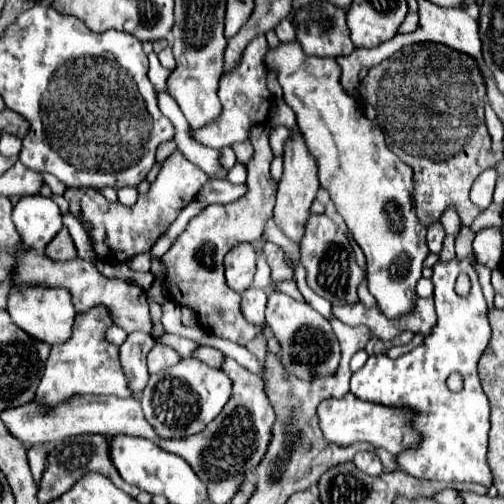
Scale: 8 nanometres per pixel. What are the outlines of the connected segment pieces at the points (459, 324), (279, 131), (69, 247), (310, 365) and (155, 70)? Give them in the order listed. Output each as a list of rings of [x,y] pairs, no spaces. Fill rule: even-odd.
[[[470,253],[466,259],[450,259],[450,261],[436,261],[432,271],[432,283],[434,283],[434,303],[438,313],[438,323],[432,329],[432,333],[424,339],[424,343],[416,349],[412,349],[406,355],[400,355],[398,359],[390,359],[388,355],[372,355],[364,363],[362,369],[352,373],[350,379],[350,391],[364,401],[380,403],[386,407],[400,407],[414,411],[414,431],[420,435],[420,443],[416,447],[404,449],[396,461],[402,471],[410,473],[418,479],[436,479],[436,481],[448,481],[448,483],[480,483],[484,487],[492,485],[492,473],[486,463],[486,451],[488,451],[488,431],[490,431],[490,403],[484,395],[478,379],[478,361],[491,339],[492,330],[488,320],[488,307],[478,283],[478,275],[474,269],[476,255]],[[460,273],[466,273],[472,281],[472,289],[468,295],[458,295],[454,285],[456,277]],[[460,371],[464,377],[464,389],[460,393],[454,393],[446,387],[446,379],[450,373]]]
[[[276,127],[276,129],[272,129],[272,133],[270,133],[270,147],[272,147],[274,155],[282,155],[284,143],[288,141],[290,135],[292,135],[292,129],[288,129],[288,127]]]
[[[62,227],[58,231],[56,239],[52,239],[52,243],[46,247],[46,255],[50,259],[62,259],[62,261],[76,257],[76,247],[74,247],[74,241],[66,227]]]
[[[270,293],[266,305],[266,325],[280,343],[280,363],[288,373],[304,381],[336,373],[340,363],[340,343],[332,331],[330,321],[314,311],[308,303],[294,301],[284,293]]]
[[[150,53],[148,55],[150,59],[150,69],[148,69],[148,79],[152,81],[156,93],[168,93],[168,75],[172,75],[170,69],[162,67],[156,53]]]

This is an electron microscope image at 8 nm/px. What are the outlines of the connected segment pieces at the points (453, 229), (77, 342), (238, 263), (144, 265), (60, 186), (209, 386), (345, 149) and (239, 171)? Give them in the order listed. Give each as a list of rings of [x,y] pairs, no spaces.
[[[450,207],[448,211],[444,211],[444,215],[440,217],[440,223],[442,223],[442,227],[444,227],[446,235],[458,233],[458,231],[460,231],[460,227],[462,227],[462,223],[460,223],[460,217],[458,217],[456,207]]]
[[[92,307],[92,311],[76,315],[76,323],[68,343],[52,347],[48,355],[34,403],[44,403],[44,407],[56,407],[56,403],[66,403],[70,397],[84,393],[118,397],[132,395],[132,391],[128,391],[128,379],[124,379],[124,371],[120,371],[120,347],[106,339],[106,331],[110,325],[114,323],[104,307]]]
[[[242,243],[242,245],[234,247],[226,255],[224,267],[226,267],[228,287],[236,293],[244,293],[252,285],[252,279],[256,273],[256,249],[254,249],[254,245]]]
[[[140,253],[140,255],[132,257],[130,267],[134,271],[150,271],[150,253]]]
[[[42,173],[42,177],[44,177],[44,183],[52,189],[52,193],[54,193],[54,195],[64,195],[64,193],[66,193],[66,189],[68,189],[68,187],[66,187],[64,183],[60,183],[54,175],[50,175],[50,173]]]
[[[186,357],[178,365],[150,375],[150,381],[142,393],[142,409],[160,437],[182,437],[200,433],[226,405],[232,393],[232,381],[222,369],[214,369],[200,359]]]
[[[292,41],[280,45],[274,51],[266,53],[266,67],[278,71],[278,81],[284,89],[284,101],[296,113],[298,127],[302,139],[316,159],[320,185],[330,193],[330,199],[336,205],[336,211],[344,217],[354,241],[366,255],[368,267],[368,291],[374,295],[380,311],[388,319],[400,319],[414,311],[416,307],[416,285],[410,281],[418,281],[422,277],[422,261],[426,259],[426,227],[418,221],[414,203],[412,203],[412,169],[396,159],[396,155],[386,149],[384,135],[376,123],[366,119],[358,103],[346,95],[340,85],[340,67],[336,59],[324,57],[308,57],[304,55],[300,43]]]
[[[236,163],[236,165],[228,171],[226,181],[230,181],[232,185],[236,185],[236,183],[244,183],[244,181],[246,181],[246,167],[240,165],[240,163]]]

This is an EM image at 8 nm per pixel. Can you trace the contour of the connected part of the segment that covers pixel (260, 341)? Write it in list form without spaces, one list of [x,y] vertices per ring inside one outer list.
[[[264,325],[264,327],[262,327],[262,333],[256,335],[256,339],[252,339],[252,341],[246,345],[260,361],[264,361],[264,357],[266,357],[266,337],[268,337],[266,333],[268,333],[268,327]]]

